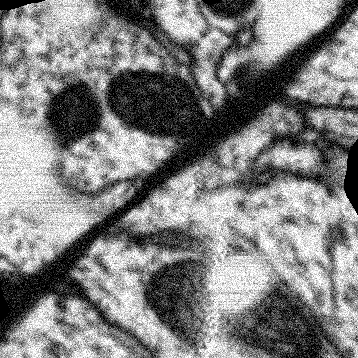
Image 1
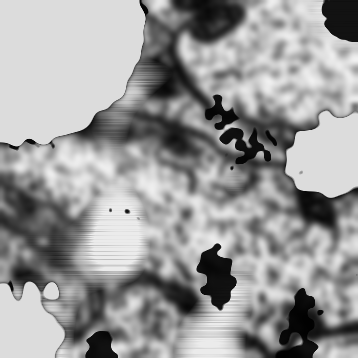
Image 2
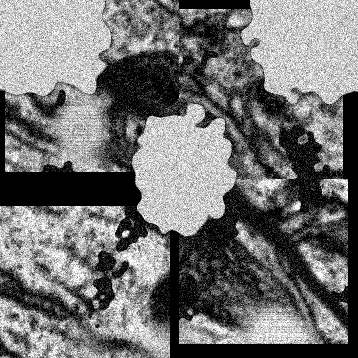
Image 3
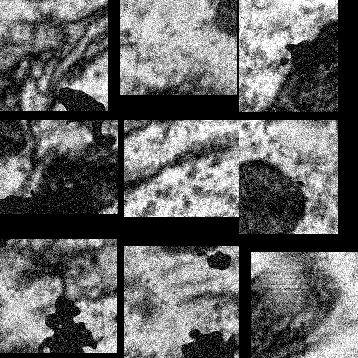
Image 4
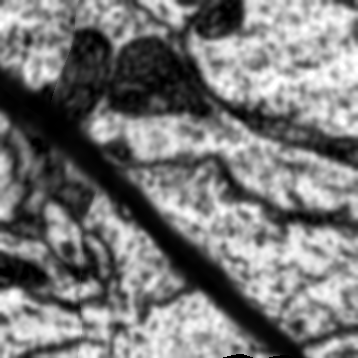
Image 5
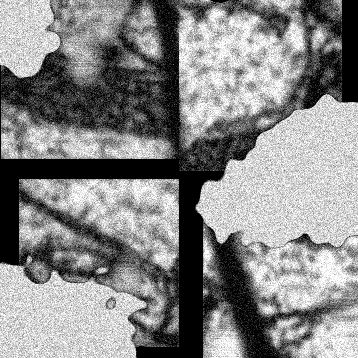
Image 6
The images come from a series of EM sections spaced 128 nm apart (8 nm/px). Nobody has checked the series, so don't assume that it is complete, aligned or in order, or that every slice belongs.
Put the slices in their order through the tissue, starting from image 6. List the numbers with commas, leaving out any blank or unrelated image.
6, 2, 5, 4, 1, 3

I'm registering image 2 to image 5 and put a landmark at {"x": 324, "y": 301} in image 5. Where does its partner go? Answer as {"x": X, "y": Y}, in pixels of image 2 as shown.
{"x": 339, "y": 300}

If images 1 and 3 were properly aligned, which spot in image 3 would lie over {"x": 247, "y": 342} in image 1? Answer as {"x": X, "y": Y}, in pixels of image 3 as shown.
{"x": 240, "y": 327}

